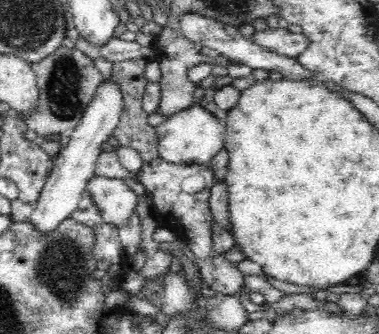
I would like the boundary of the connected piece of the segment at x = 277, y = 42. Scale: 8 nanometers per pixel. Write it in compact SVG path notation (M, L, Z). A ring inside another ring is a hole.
M282 28L255 31L250 40L264 50L289 57L300 56L310 46L310 39L304 33L294 33Z

